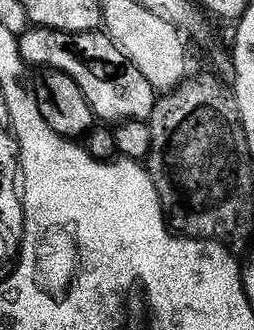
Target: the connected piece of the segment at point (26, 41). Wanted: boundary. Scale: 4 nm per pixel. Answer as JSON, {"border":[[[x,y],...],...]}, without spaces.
{"border":[[[30,25],[18,36],[18,48],[22,62],[31,68],[52,67],[68,73],[80,85],[80,93],[84,93],[99,120],[110,125],[124,119],[149,120],[156,98],[154,87],[148,85],[144,73],[124,57],[103,30],[70,32]]]}

